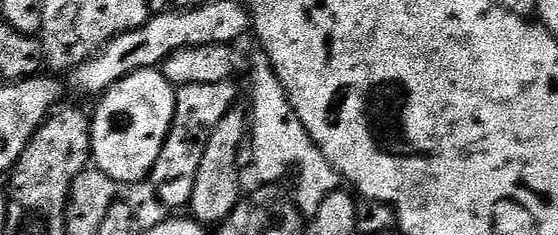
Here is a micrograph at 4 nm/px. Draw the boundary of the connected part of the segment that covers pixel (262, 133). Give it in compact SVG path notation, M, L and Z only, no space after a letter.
M264 52L257 53L250 58L250 74L254 77L254 114L252 110L252 129L248 134L252 163L258 169L259 176L270 182L284 177L289 170L294 170L298 183L294 186L292 198L303 215L314 215L321 202L339 189L340 175L320 152L304 124L296 116L286 90L272 68L269 56Z

